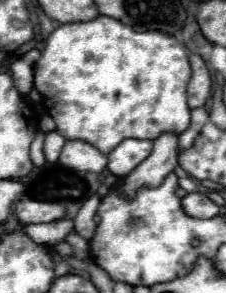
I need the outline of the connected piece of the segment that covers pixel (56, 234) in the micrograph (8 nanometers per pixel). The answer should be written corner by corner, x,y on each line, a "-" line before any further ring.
63,219
57,223
43,223
43,225
21,225
21,231
29,235
35,243
45,243
51,247
63,241
71,229
73,229
71,219

